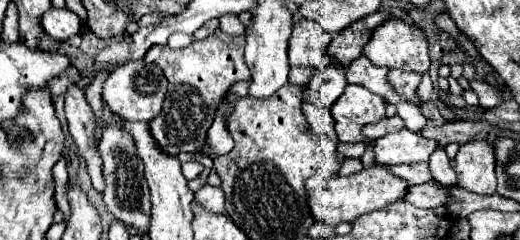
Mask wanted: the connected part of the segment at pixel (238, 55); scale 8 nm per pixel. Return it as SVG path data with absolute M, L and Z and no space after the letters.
M217 30L213 36L197 40L183 50L173 50L169 46L151 46L151 50L145 54L143 60L161 66L169 82L163 110L157 118L151 120L151 134L167 154L179 154L181 150L195 152L205 144L215 110L219 102L223 102L227 90L237 80L249 80L243 48L245 36L231 36L223 30Z

